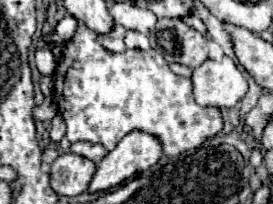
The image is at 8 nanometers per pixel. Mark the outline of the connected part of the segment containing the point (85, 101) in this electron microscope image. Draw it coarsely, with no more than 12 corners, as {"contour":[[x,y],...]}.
{"contour":[[80,24],[56,66],[70,142],[130,130],[164,156],[224,126],[156,50],[110,54]]}

